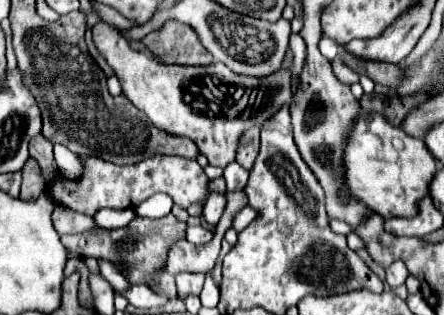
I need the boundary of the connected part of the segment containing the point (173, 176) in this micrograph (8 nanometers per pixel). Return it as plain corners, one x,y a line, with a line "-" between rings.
154,155
140,163
128,167
116,167
100,157
80,157
82,159
82,175
78,179
66,179
56,175
52,183
48,183
48,195
64,207
80,211
84,215
94,215
100,207
138,207
144,199
154,193
168,193
176,205
190,207
192,203
206,203
208,199
208,182
204,169
194,159
184,159
176,155

